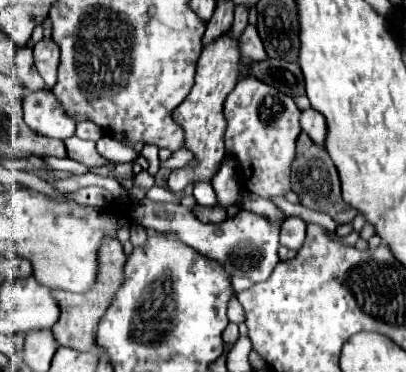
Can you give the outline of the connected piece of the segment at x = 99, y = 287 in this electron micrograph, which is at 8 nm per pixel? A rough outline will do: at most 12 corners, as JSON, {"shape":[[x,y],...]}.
{"shape":[[103,237],[99,271],[83,295],[53,289],[61,315],[53,337],[95,349],[97,323],[123,281],[127,255]]}

